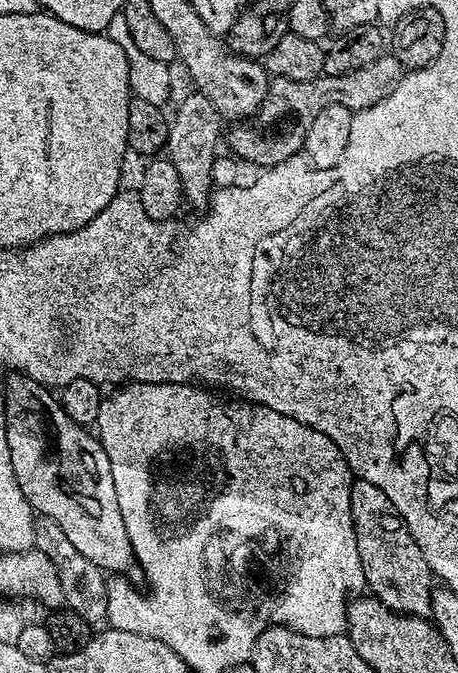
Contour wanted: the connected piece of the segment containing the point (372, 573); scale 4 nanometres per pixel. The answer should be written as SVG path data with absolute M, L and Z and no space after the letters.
M356 478L350 490L350 514L367 591L390 610L401 612L403 616L431 617L434 577L394 502L390 502L390 498L386 498L386 494L382 494L374 482Z

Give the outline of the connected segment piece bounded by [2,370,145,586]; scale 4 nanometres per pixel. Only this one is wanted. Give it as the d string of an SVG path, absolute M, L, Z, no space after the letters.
M15 370L9 371L9 376L4 380L4 420L2 427L6 430L6 442L10 446L10 462L14 470L14 478L18 482L18 486L22 490L22 494L26 498L26 502L30 502L33 513L52 518L62 526L62 530L66 532L72 545L91 562L94 562L105 574L120 574L116 572L128 572L127 579L133 585L140 586L145 583L144 572L140 569L140 565L136 562L136 555L130 546L130 534L126 534L126 522L122 522L122 510L118 510L118 493L114 490L114 474L110 474L110 458L106 458L106 450L101 446L99 439L95 435L92 436L87 427L78 422L74 422L70 418L70 414L66 414L66 410L60 405L59 399L54 395L53 389L47 384L39 384L34 382L34 378L30 378L25 372Z

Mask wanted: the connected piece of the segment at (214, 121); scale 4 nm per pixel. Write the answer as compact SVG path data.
M195 90L189 91L189 93L189 96L177 106L176 113L171 113L166 156L172 161L182 178L187 203L204 206L209 203L214 192L212 167L218 155L216 143L219 140L221 143L222 140L222 132L220 136L222 118L218 114L214 102L210 102L210 98L206 98Z

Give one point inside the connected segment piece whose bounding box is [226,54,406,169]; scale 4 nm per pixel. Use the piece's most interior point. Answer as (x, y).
(275, 134)

